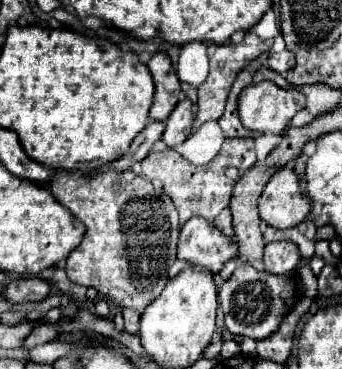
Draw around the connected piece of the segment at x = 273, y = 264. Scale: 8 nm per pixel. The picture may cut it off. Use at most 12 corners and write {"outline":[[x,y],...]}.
{"outline":[[265,244],[265,270],[287,274],[299,266],[299,248]]}

